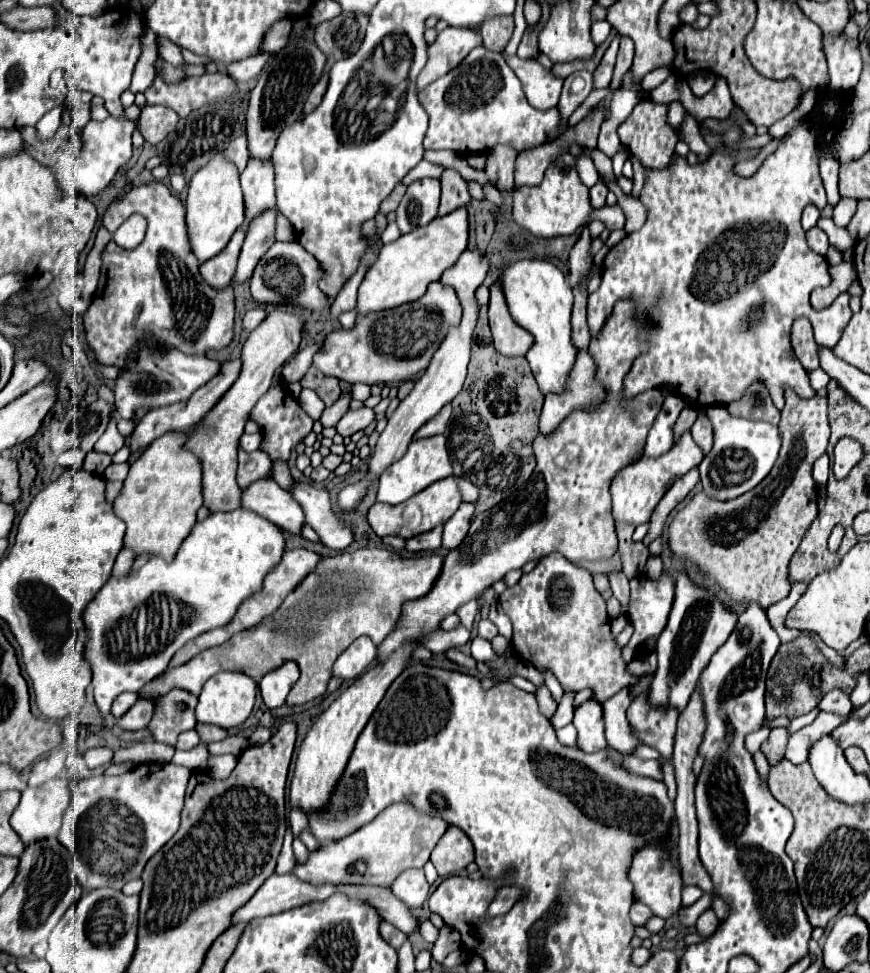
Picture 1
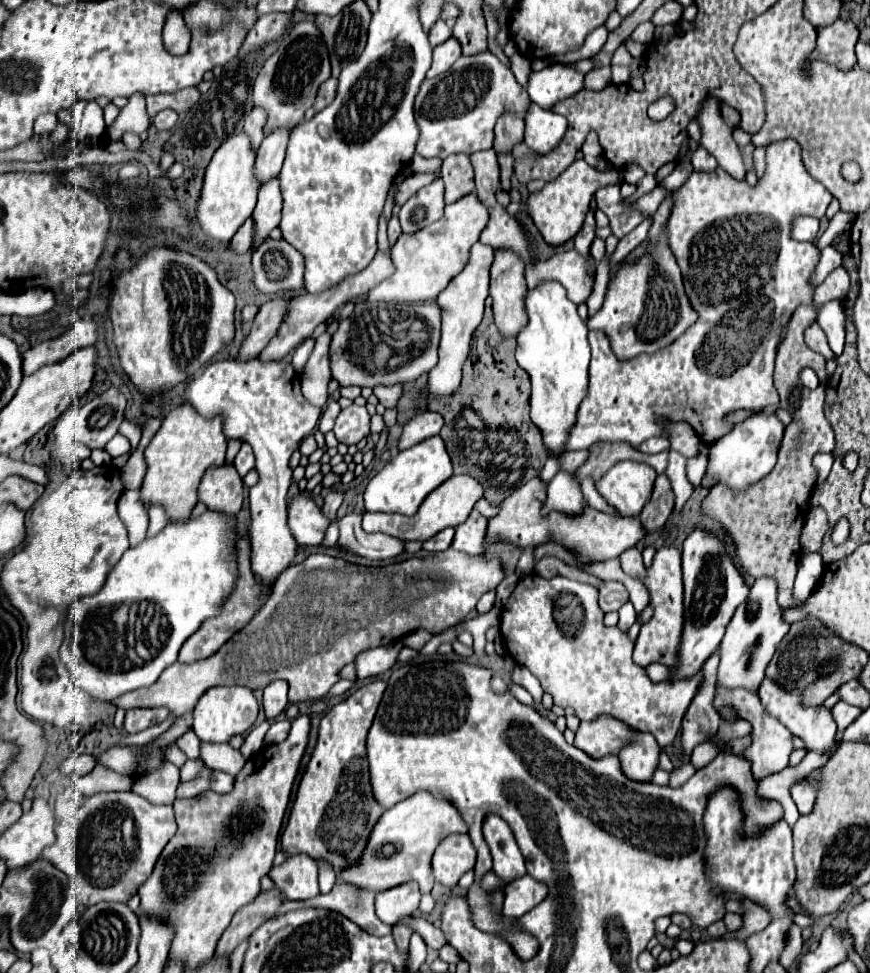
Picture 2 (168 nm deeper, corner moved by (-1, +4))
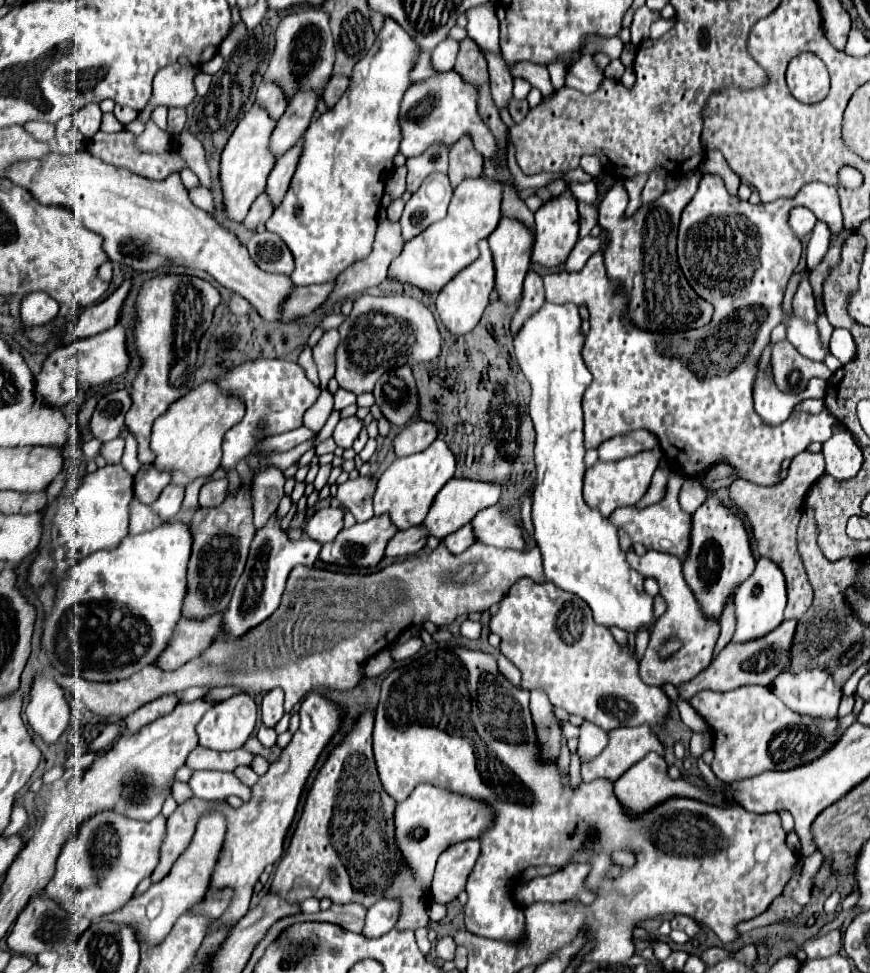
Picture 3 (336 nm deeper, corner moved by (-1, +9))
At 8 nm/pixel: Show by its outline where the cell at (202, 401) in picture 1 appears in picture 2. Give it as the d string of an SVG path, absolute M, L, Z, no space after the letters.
M279 299L279 301L269 301L265 305L261 305L253 325L251 325L251 333L245 337L235 361L237 363L243 363L243 361L249 361L253 357L257 357L265 345L269 343L269 339L277 333L279 329L279 323L285 315L285 309L287 307L287 301L285 299Z

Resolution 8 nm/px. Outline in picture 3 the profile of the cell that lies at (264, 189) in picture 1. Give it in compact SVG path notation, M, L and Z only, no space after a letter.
M313 90L295 94L291 98L285 114L277 120L277 128L271 136L271 150L275 152L275 156L285 154L301 138L301 134L305 134L317 108L317 100L319 94L315 94Z

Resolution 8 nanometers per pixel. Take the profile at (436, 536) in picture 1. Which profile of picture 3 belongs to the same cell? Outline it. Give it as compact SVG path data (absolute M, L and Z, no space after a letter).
M467 524L467 526L463 526L461 530L449 534L449 536L445 538L445 544L447 544L449 552L453 552L453 554L461 554L461 552L465 552L469 546L473 546L473 544L475 544L475 534L473 534L471 524Z

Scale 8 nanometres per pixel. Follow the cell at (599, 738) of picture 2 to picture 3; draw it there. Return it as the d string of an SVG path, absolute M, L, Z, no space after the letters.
M649 726L615 728L609 732L607 748L595 760L581 766L583 782L593 782L595 778L607 778L615 782L649 752L663 756L663 744L649 730Z

